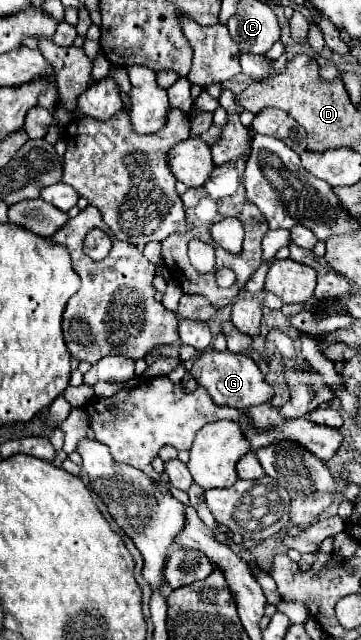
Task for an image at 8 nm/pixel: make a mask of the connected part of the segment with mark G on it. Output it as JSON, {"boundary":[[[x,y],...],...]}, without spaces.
{"boundary":[[[208,349],[198,359],[194,359],[190,375],[196,379],[196,383],[200,387],[204,387],[210,393],[210,397],[216,405],[248,409],[252,405],[268,403],[274,395],[272,387],[264,381],[264,375],[258,369],[258,365],[244,353],[230,353],[230,351],[218,353],[214,349]]]}

